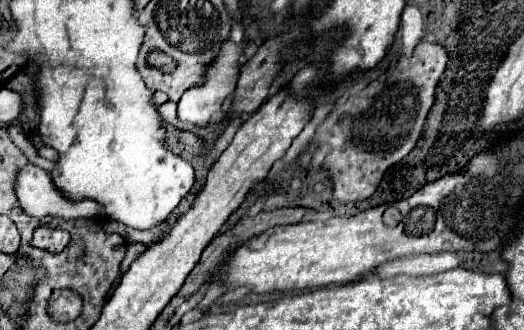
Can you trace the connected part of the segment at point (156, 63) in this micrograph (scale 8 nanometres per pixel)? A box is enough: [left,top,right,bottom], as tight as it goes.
[147,49,175,73]

